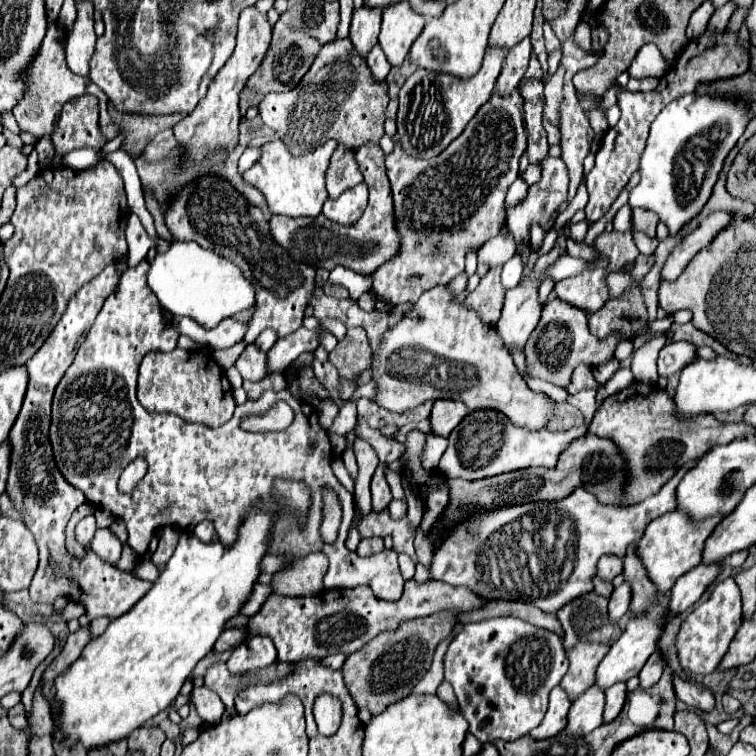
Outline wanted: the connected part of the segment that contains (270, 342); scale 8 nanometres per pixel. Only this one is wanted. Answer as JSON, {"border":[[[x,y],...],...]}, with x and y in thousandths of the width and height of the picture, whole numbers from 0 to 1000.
{"border":[[[351,435],[337,450],[337,455],[349,466],[353,466],[368,450],[368,443],[361,435]]]}

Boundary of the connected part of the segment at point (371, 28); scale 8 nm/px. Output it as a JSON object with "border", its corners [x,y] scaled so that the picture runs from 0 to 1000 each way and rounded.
{"border":[[[478,9],[478,12],[467,15],[467,28],[464,28],[462,52],[464,52],[467,62],[472,65],[472,70],[475,70],[480,78],[488,73],[488,67],[491,67],[493,60],[499,57],[501,30],[504,30],[504,15],[501,15],[501,12]]]}

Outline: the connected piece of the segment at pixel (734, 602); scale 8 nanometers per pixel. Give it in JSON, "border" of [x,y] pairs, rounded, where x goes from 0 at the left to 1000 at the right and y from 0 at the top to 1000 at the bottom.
{"border":[[[962,763],[959,769],[948,771],[940,779],[940,787],[933,798],[919,803],[901,824],[898,837],[893,843],[893,856],[896,856],[896,869],[903,885],[911,885],[914,890],[935,893],[948,885],[954,872],[962,864],[962,856],[967,845],[972,843],[978,827],[983,821],[980,811],[980,782],[978,774],[972,771],[970,763]]]}

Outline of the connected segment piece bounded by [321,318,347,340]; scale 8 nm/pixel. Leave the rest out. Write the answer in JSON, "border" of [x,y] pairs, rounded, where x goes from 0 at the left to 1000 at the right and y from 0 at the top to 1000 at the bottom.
{"border":[[[429,422],[426,426],[426,433],[433,434],[447,450],[456,446],[459,440],[458,433],[447,422]]]}

